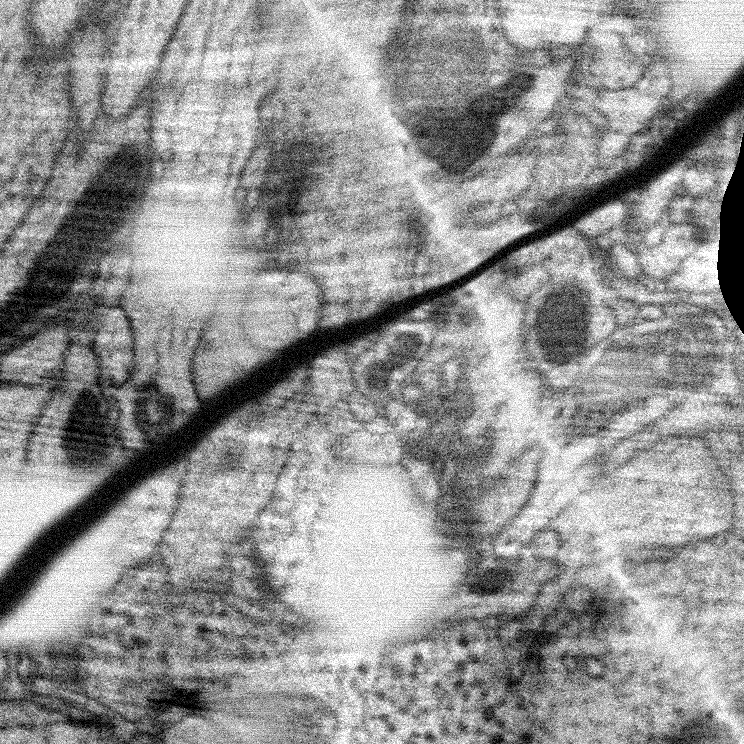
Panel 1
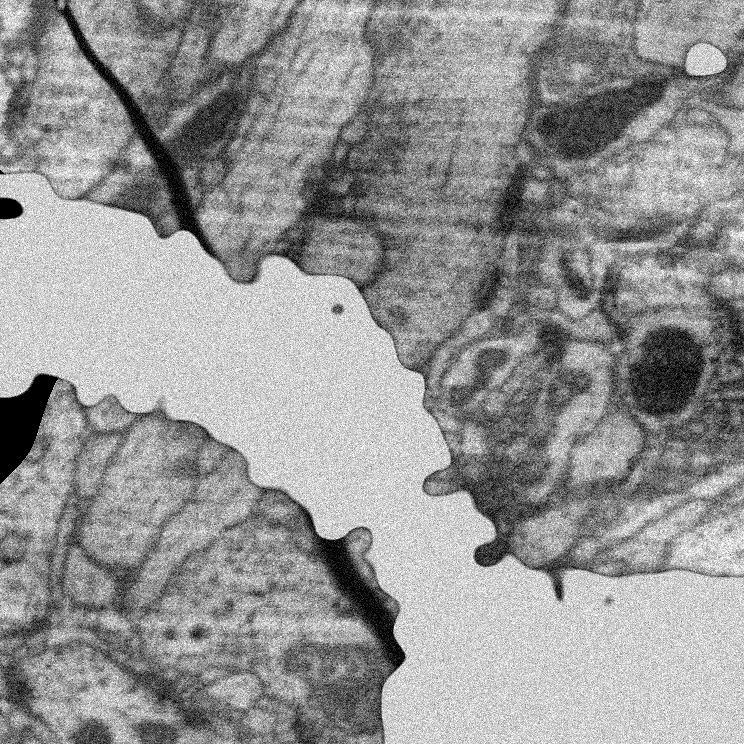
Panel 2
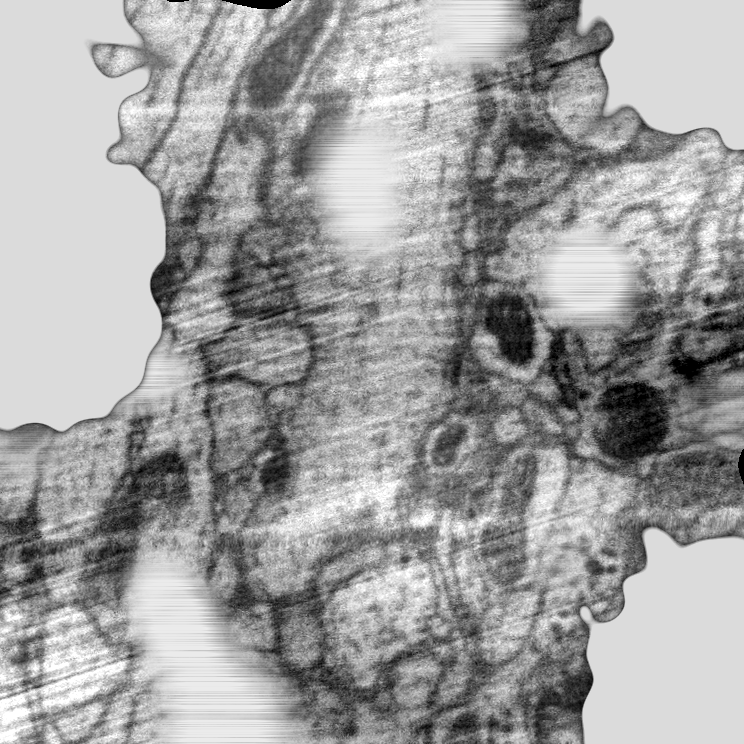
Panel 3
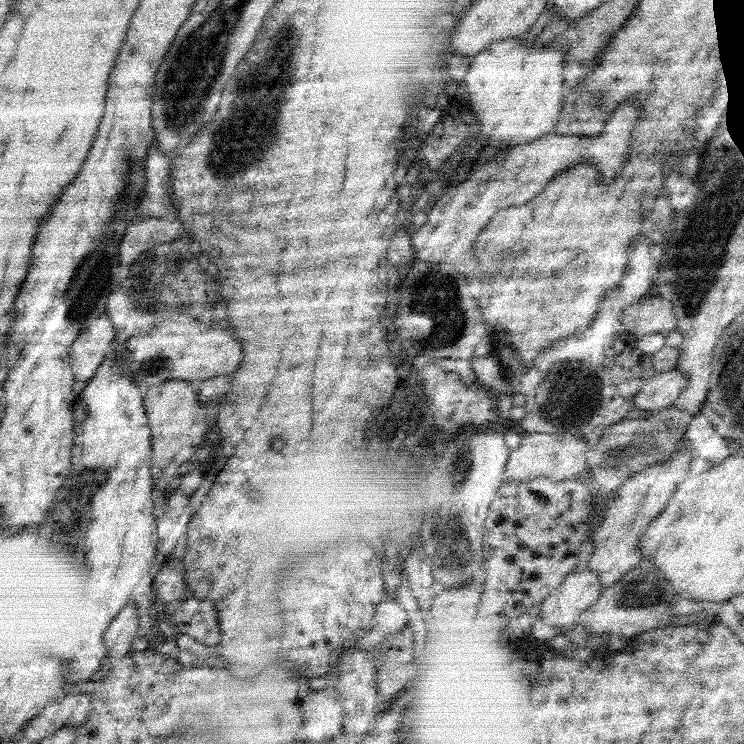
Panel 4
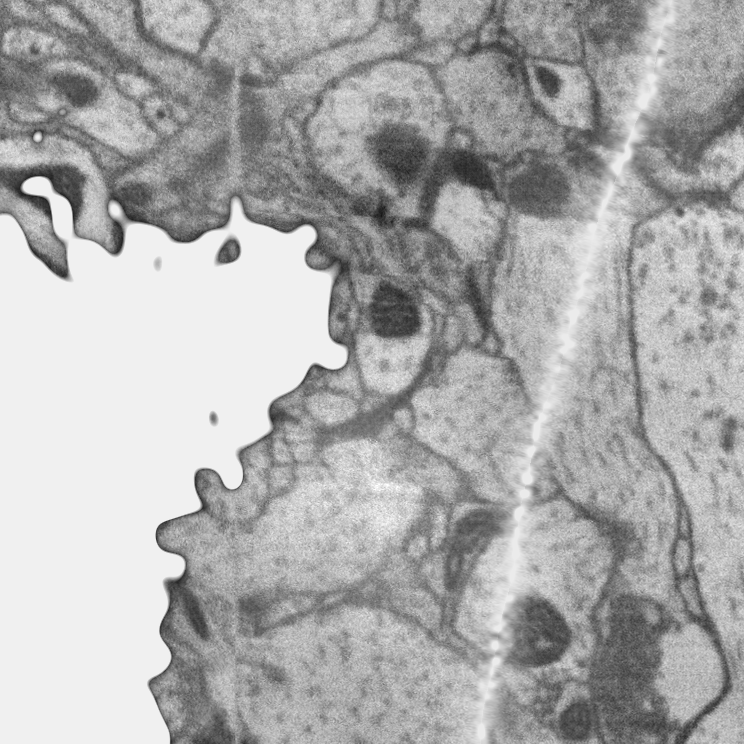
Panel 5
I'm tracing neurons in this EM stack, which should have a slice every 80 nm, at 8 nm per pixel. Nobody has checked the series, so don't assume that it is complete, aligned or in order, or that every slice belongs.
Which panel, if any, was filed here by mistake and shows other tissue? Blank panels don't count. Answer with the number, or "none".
5

